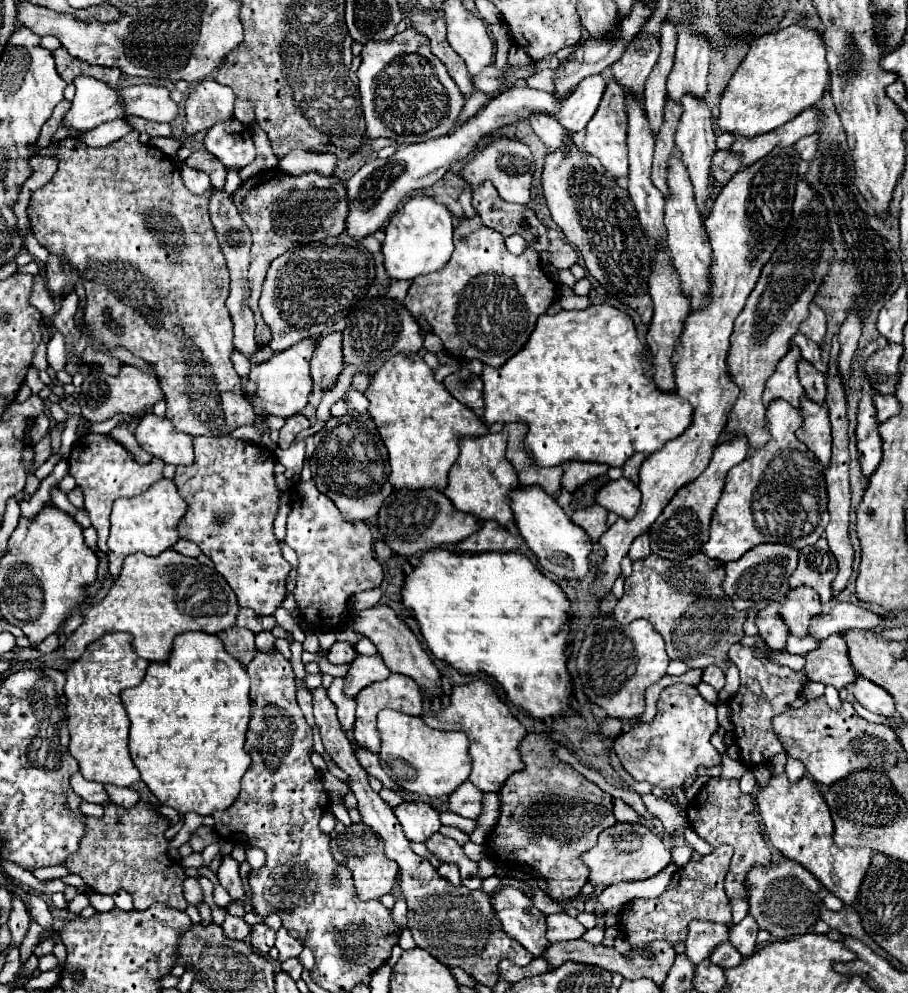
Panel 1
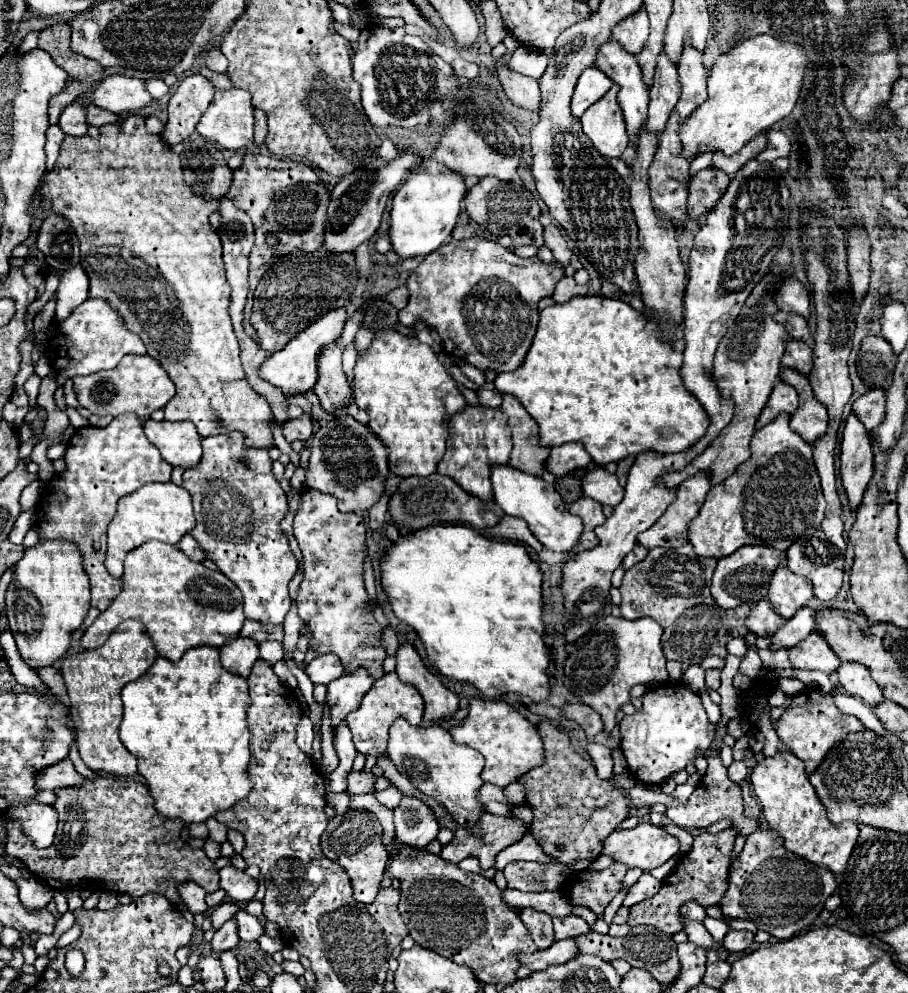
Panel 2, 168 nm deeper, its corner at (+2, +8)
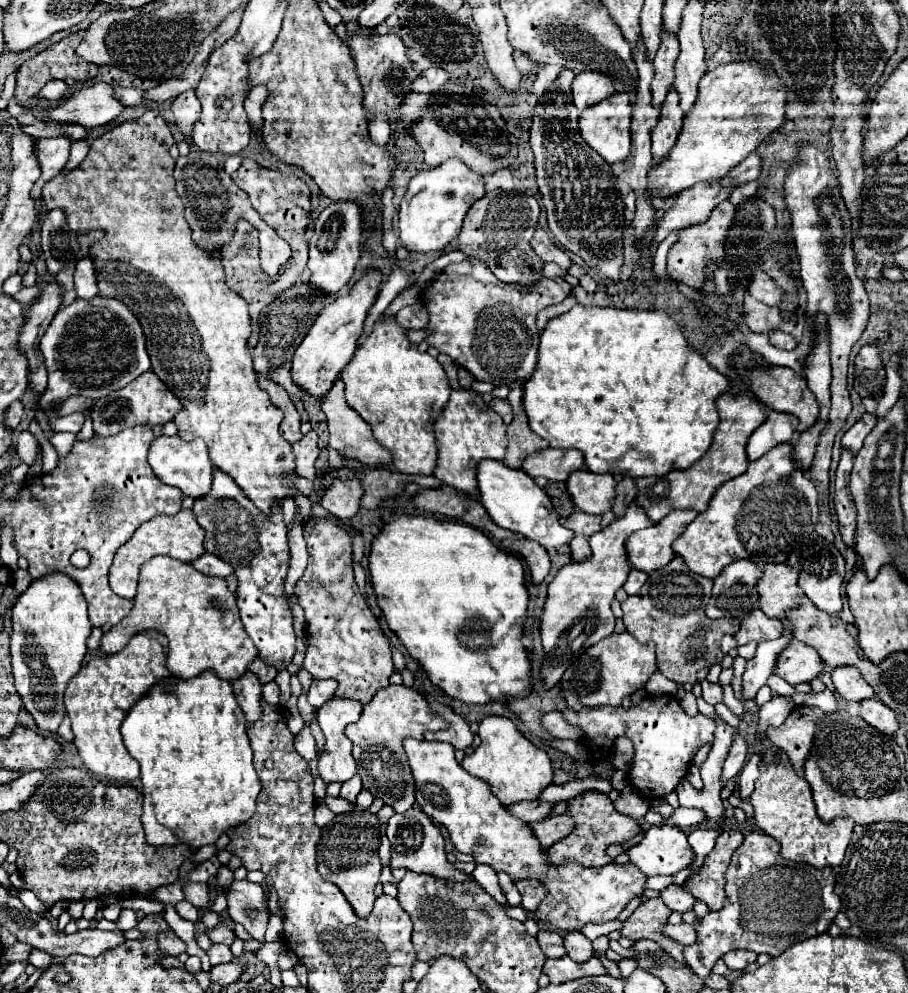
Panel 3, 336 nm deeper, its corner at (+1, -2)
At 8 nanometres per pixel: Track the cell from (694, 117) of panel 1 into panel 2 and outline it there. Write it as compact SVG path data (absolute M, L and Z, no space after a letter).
M690 44L684 46L684 52L678 64L678 74L682 84L682 96L680 96L680 102L676 104L676 112L680 114L680 122L686 122L688 116L708 98L702 54L698 54Z

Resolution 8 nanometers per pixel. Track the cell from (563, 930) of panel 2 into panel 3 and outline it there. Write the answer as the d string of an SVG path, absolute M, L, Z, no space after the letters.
M581 932L565 934L565 948L567 948L567 956L579 964L583 964L595 956L591 942Z

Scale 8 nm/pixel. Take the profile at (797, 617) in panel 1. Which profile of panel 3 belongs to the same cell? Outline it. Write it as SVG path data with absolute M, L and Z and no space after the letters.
M767 564L763 576L757 580L759 606L769 618L783 618L783 614L805 600L805 592L797 586L797 570L789 564Z

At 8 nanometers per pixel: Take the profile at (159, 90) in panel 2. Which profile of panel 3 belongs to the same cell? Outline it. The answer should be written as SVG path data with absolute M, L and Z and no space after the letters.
M113 86L113 96L117 96L125 106L137 106L143 104L143 92L135 88L123 88L123 86Z

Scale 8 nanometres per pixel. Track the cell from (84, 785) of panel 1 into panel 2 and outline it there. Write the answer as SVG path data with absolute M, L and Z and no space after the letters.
M70 758L62 760L60 764L54 764L52 768L46 768L40 774L40 790L58 790L58 788L80 788L84 784L84 778L76 772Z

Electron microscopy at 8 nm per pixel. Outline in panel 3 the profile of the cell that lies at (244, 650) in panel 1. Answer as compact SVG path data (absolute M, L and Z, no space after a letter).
M245 674L245 678L239 678L237 682L231 682L235 690L237 704L241 706L247 726L257 722L261 718L261 682L253 678L253 674Z

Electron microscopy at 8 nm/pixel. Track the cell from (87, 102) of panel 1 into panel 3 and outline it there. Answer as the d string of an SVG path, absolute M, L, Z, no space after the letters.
M65 136L59 138L35 138L35 156L41 168L41 178L37 180L35 188L33 188L33 196L39 198L39 190L43 188L45 182L49 182L53 176L57 176L67 158L69 158L69 146L71 140Z

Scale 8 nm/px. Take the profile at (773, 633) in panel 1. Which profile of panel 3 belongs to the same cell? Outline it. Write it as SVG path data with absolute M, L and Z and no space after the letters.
M751 610L739 626L739 632L735 634L735 640L739 646L747 644L749 640L763 642L763 640L773 640L783 634L783 622L769 618L763 614L763 610Z

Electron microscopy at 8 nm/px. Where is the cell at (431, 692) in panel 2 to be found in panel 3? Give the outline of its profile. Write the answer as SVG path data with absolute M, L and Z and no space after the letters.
M427 696L427 700L431 702L433 710L437 710L437 714L441 714L443 718L447 718L451 722L451 726L447 730L441 730L441 732L427 731L425 733L425 740L449 742L457 750L469 748L473 744L473 734L469 730L469 724L461 716L457 716L449 706L443 706L443 704L435 702L431 696Z

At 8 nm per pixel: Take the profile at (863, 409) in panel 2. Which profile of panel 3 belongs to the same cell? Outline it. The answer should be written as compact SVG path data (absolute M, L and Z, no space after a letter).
M863 414L861 420L855 422L855 424L843 434L843 438L841 438L841 448L857 454L857 452L861 450L863 442L865 442L867 434L875 428L875 424L877 424L877 418L875 418L873 414Z

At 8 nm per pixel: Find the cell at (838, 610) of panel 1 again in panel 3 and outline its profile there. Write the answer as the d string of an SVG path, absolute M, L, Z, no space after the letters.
M787 636L765 640L757 646L757 654L753 660L747 662L743 672L743 686L741 694L745 700L753 700L757 690L767 682L767 678L773 674L773 666L777 662L777 654L789 644Z

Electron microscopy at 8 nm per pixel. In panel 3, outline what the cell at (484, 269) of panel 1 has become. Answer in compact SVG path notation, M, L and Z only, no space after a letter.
M469 260L469 272L455 272L449 266L445 268L443 280L431 282L425 288L423 302L429 310L429 328L433 330L427 342L467 368L475 380L511 386L531 376L537 366L537 314L547 306L563 302L569 294L571 286L563 278L543 278L531 288L523 288L499 282L495 274L477 260Z

